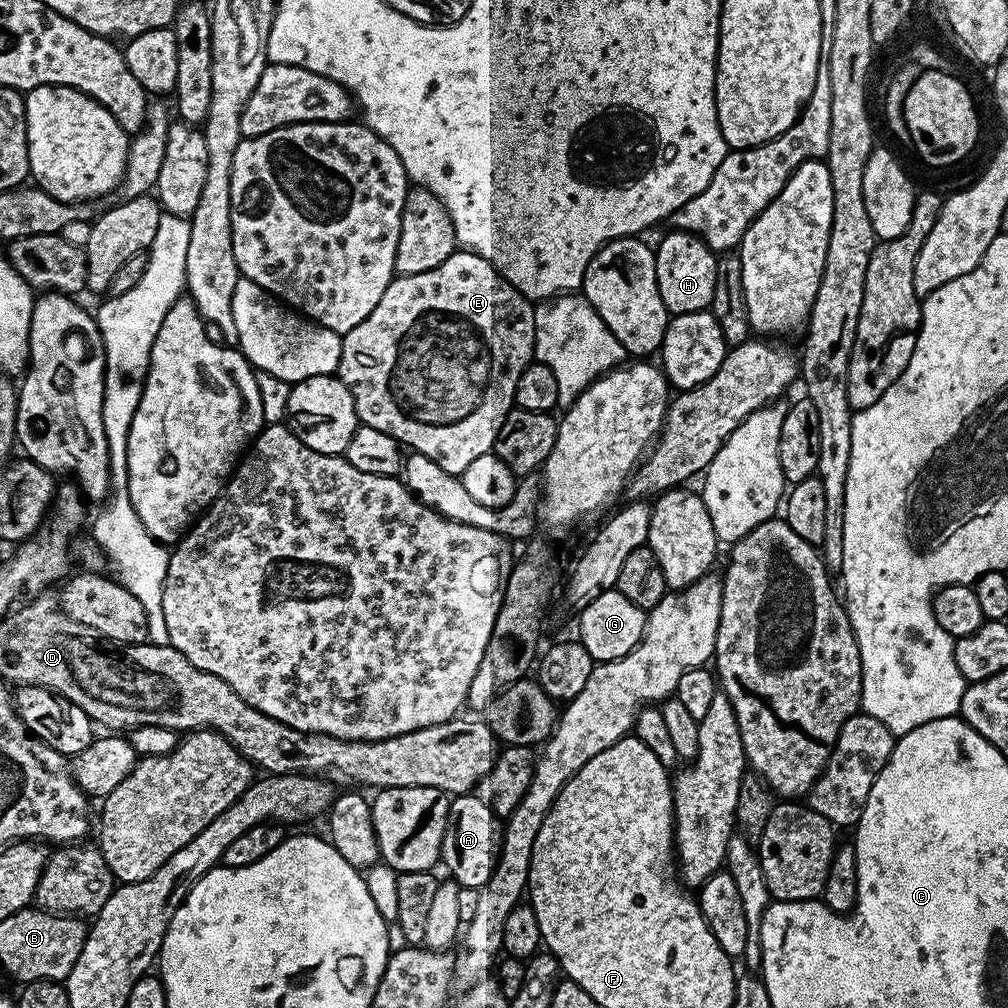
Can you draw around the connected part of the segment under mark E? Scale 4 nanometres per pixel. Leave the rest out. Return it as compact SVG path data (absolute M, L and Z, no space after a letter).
M457 250L442 262L442 266L434 266L434 270L422 270L422 274L409 276L397 275L386 286L386 294L382 294L378 306L354 326L354 330L343 333L340 345L340 381L350 390L356 407L356 419L360 424L374 426L374 430L382 430L382 434L390 434L405 449L422 454L451 476L463 477L466 466L474 462L474 458L489 455L495 449L498 430L502 430L502 422L507 418L516 403L516 387L518 378L522 378L522 370L533 363L535 350L535 307L533 301L522 295L507 278L500 275L490 261L467 250Z

